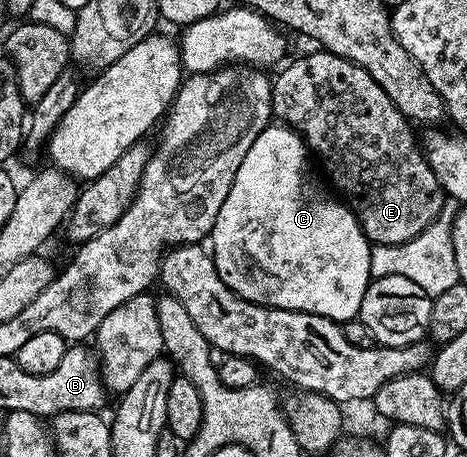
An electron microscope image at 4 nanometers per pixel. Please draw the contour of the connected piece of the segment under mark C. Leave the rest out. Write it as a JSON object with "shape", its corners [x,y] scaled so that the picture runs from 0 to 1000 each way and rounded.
{"shape":[[[606,274],[565,278],[561,291],[552,291],[552,309],[544,309],[544,317],[535,317],[535,335],[527,335],[518,361],[510,361],[510,379],[493,405],[493,422],[484,422],[484,440],[475,440],[475,457],[467,457],[467,475],[458,484],[450,516],[450,556],[458,580],[467,589],[467,606],[475,606],[480,621],[501,643],[518,648],[520,654],[531,654],[537,663],[557,663],[563,672],[593,672],[595,676],[672,685],[700,698],[715,698],[722,707],[734,711],[747,698],[764,696],[771,687],[775,650],[797,611],[792,554],[799,534],[790,532],[788,521],[779,516],[779,505],[771,499],[771,488],[762,481],[762,468],[754,464],[752,453],[726,433],[715,431],[713,420],[700,407],[696,407],[698,411],[683,409],[668,394],[666,379],[651,374],[651,354],[657,348],[664,348],[660,319],[623,278]]]}

